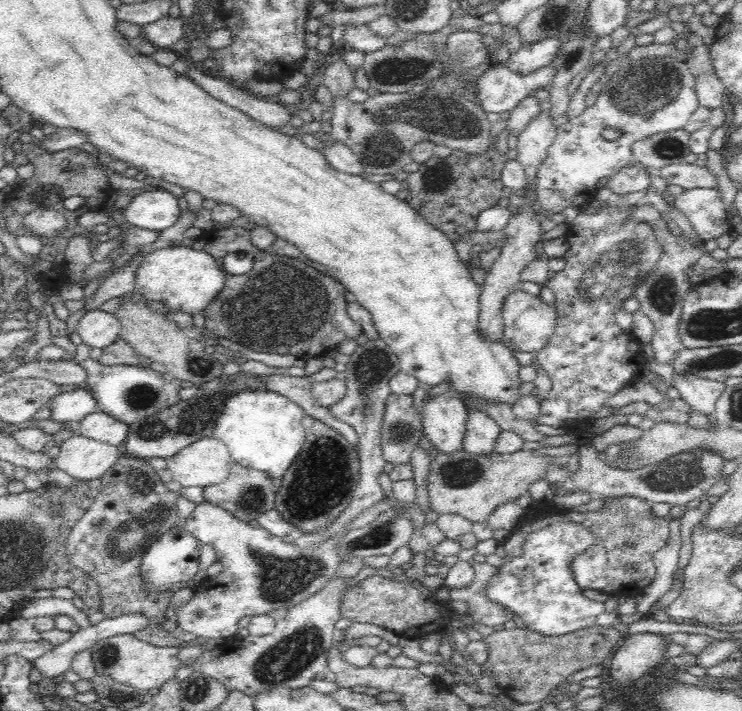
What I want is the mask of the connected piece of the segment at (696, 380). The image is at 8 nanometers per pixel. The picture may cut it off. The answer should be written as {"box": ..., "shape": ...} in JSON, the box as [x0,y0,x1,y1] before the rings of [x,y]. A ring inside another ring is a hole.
{"box":[673,375,725,416],"shape":[[[676,375],[673,385],[678,388],[681,399],[690,406],[692,413],[710,416],[715,409],[715,402],[725,389],[724,383],[706,380],[694,375]]]}

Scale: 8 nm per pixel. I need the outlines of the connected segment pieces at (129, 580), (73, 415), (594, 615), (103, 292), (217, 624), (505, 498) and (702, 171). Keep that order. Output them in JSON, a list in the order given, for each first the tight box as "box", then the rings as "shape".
[{"box":[65,454,178,626],"shape":[[[122,454],[122,457],[102,477],[102,490],[95,497],[92,507],[84,514],[65,542],[68,561],[72,566],[87,572],[87,574],[98,584],[100,606],[98,611],[104,615],[104,619],[118,618],[122,615],[133,615],[142,613],[146,619],[158,626],[162,626],[167,620],[166,610],[170,602],[171,594],[156,596],[145,594],[144,584],[140,577],[140,564],[148,547],[165,534],[168,530],[175,528],[178,520],[177,499],[178,493],[171,492],[166,488],[165,483],[148,460],[129,457]]]},{"box":[46,388,97,425],"shape":[[[82,388],[60,393],[49,400],[46,406],[51,413],[50,419],[62,425],[83,421],[89,414],[97,411],[96,399]]]},{"box":[485,521,605,637],"shape":[[[567,521],[556,522],[533,531],[523,542],[522,554],[515,557],[505,555],[502,558],[502,563],[496,568],[494,576],[485,587],[486,597],[512,613],[526,629],[547,637],[559,637],[596,626],[596,620],[605,612],[604,604],[587,599],[583,594],[584,590],[580,589],[580,584],[576,583],[571,567],[576,557],[595,546],[595,536],[588,527],[578,522]]]},{"box":[81,265,137,310],"shape":[[[126,265],[121,268],[115,275],[106,279],[91,296],[82,301],[81,305],[85,305],[87,310],[100,309],[101,305],[116,298],[116,296],[124,297],[128,292],[134,291],[134,274],[137,269],[136,265]]]},{"box":[175,501,340,639],"shape":[[[203,501],[198,504],[186,520],[184,528],[198,542],[209,543],[214,547],[220,564],[223,564],[222,574],[207,578],[195,589],[191,602],[180,607],[175,613],[178,616],[178,629],[181,632],[194,634],[196,638],[226,639],[233,638],[238,632],[237,624],[242,616],[247,614],[263,615],[270,610],[280,608],[290,609],[306,598],[317,594],[337,574],[340,557],[336,553],[336,542],[340,538],[330,539],[317,549],[298,549],[294,543],[286,543],[276,535],[270,535],[268,530],[256,528],[238,521],[232,514],[222,508]]]},{"box":[426,450,567,522],"shape":[[[464,450],[446,454],[440,453],[430,460],[430,470],[426,476],[426,490],[430,499],[430,509],[440,516],[456,515],[469,522],[486,522],[500,504],[518,499],[529,491],[529,487],[545,478],[548,464],[556,462],[565,468],[567,458],[536,456],[526,450],[514,454],[472,455]]]},{"box":[657,162,720,190],"shape":[[[702,162],[668,165],[658,170],[657,173],[666,181],[688,190],[692,188],[719,190],[720,188],[716,175],[708,171]]]}]

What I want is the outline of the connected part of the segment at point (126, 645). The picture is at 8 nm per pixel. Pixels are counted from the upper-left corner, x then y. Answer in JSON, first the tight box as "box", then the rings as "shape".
{"box":[90,634,184,693],"shape":[[[123,634],[97,642],[90,651],[97,674],[147,693],[154,688],[159,689],[174,677],[180,667],[179,652],[182,647],[184,644],[170,647],[154,646],[152,643],[141,641],[133,634]]]}

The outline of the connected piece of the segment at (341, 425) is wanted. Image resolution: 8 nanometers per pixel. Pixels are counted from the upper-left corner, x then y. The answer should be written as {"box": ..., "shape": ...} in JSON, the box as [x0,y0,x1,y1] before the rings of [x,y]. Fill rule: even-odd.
{"box":[266,375,360,450],"shape":[[[270,375],[266,378],[266,388],[285,396],[302,408],[306,415],[321,420],[324,424],[332,427],[336,432],[343,434],[356,450],[360,450],[358,433],[345,422],[336,420],[328,413],[326,407],[320,406],[310,396],[308,379],[306,377],[293,377],[290,375]]]}

